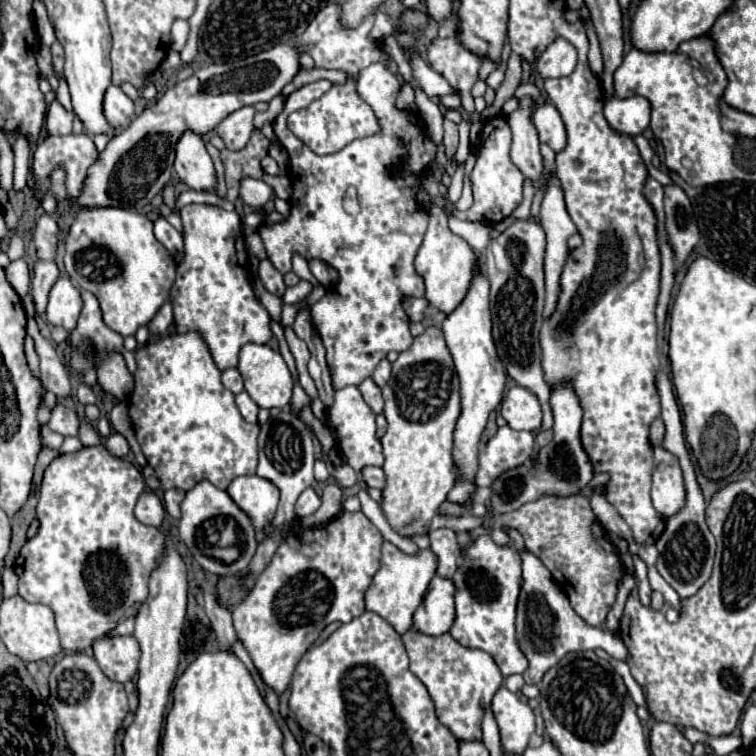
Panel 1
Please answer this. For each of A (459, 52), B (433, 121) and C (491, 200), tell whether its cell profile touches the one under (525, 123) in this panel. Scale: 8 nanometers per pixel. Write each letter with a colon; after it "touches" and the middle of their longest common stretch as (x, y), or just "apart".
A: apart
B: apart
C: touches (510, 149)

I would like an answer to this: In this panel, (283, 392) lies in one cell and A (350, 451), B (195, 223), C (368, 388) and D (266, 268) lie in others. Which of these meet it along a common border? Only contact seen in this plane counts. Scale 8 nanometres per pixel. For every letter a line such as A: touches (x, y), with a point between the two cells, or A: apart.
A: apart
B: touches (246, 344)
C: apart
D: apart

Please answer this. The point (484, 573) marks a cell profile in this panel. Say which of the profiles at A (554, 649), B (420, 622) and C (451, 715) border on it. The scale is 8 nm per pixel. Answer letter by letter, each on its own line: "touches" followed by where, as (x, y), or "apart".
A: touches (516, 614)
B: touches (453, 603)
C: touches (481, 650)

